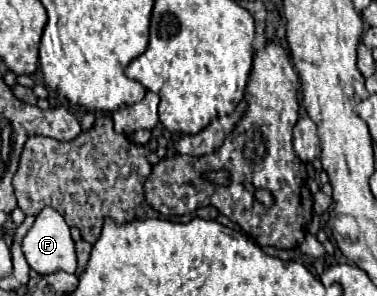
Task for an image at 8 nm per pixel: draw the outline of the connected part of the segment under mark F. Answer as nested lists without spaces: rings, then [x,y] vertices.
[[[46,207],[38,213],[32,229],[22,239],[22,251],[28,265],[40,275],[50,275],[54,271],[66,271],[66,273],[76,271],[76,253],[74,253],[74,241],[70,237],[70,227],[66,225],[64,217],[52,207]]]

